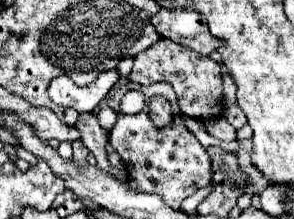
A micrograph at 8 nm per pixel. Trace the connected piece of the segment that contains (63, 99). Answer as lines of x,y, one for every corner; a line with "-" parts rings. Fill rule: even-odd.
111,70
103,72
95,82
87,86
77,86
71,78
59,76
49,86
49,98
63,108
73,108
77,112
93,112
93,108
107,96
117,78
117,70

